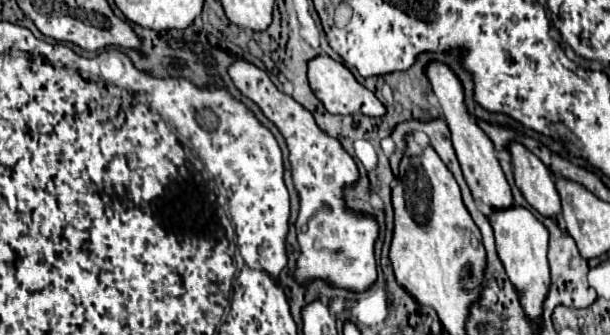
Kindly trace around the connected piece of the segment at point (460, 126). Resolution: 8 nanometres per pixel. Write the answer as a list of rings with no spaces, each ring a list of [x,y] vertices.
[[[429,61],[425,65],[425,75],[431,83],[433,95],[437,97],[439,103],[439,111],[451,131],[453,137],[453,147],[457,153],[457,159],[461,163],[465,181],[473,193],[475,199],[481,199],[485,205],[489,207],[509,207],[513,205],[513,195],[509,189],[509,183],[501,171],[501,165],[495,157],[495,147],[491,143],[491,139],[487,137],[487,133],[475,123],[475,119],[471,117],[467,105],[465,105],[465,91],[461,81],[457,79],[457,75],[451,71],[449,65],[441,63],[441,61]]]

